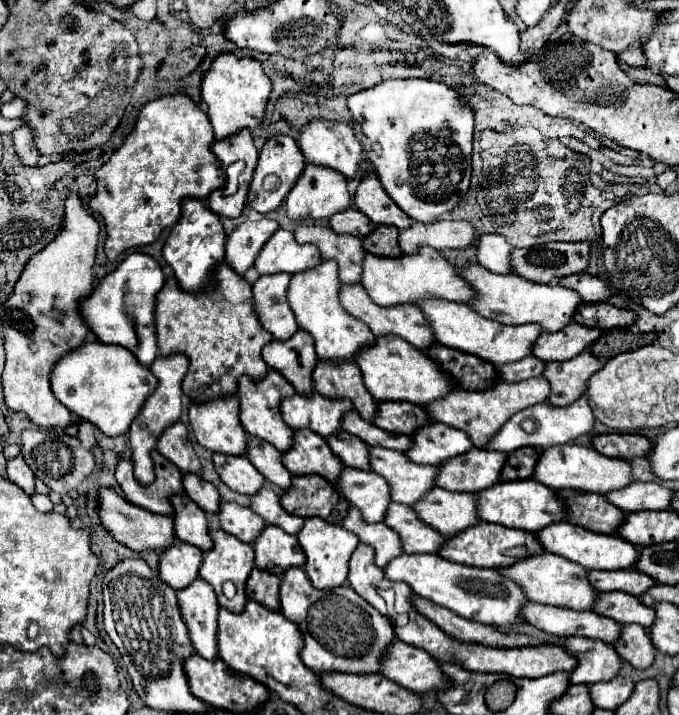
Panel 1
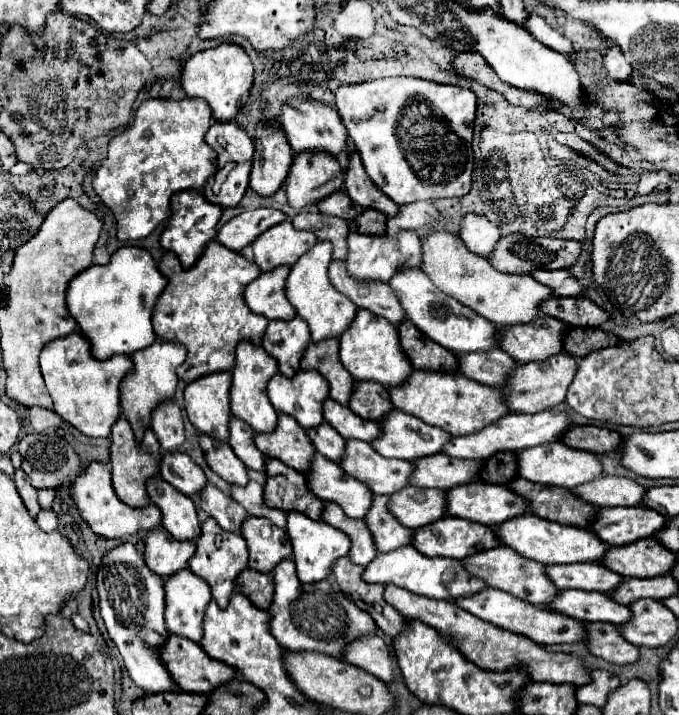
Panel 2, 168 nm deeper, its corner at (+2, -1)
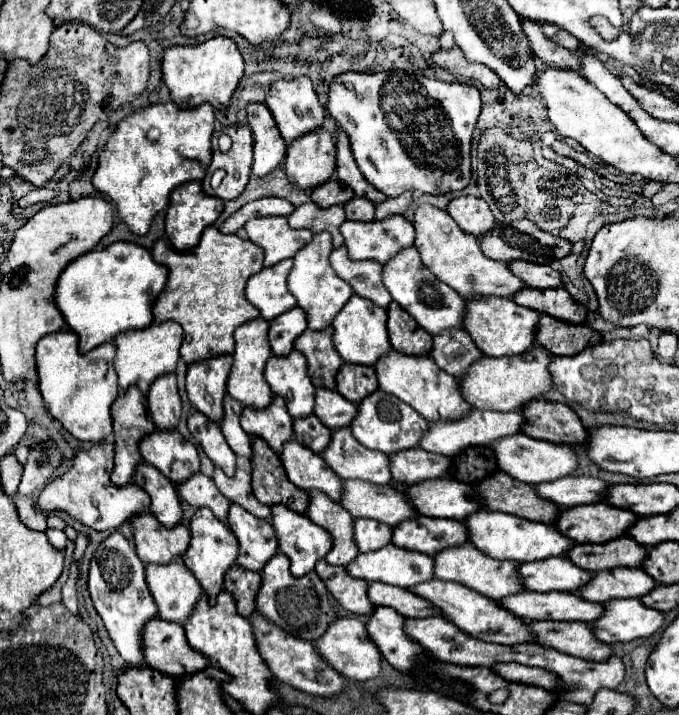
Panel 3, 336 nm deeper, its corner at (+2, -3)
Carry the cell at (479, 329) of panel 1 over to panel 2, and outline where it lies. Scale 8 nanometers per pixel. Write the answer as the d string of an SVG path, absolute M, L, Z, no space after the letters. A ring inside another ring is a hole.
M420 268L400 270L392 276L388 284L398 296L400 304L404 306L406 316L416 324L416 328L422 330L434 342L440 342L440 346L448 346L448 350L452 350L454 354L498 348L496 326L492 326L492 322L488 322L486 318L480 318L480 314L474 314L472 310L468 310L464 304L460 304L452 296L438 290L434 282Z

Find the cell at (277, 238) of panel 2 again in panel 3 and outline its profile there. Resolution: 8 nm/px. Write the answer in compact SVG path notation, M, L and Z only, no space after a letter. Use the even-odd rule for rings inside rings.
M284 216L254 218L246 226L250 242L264 250L264 266L274 266L286 258L294 258L310 240L310 230L294 230Z

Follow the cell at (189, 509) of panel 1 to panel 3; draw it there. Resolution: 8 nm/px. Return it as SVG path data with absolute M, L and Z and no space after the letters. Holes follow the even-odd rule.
M142 462L140 468L136 468L134 482L148 492L152 500L150 512L158 518L160 524L164 524L166 528L176 528L178 524L182 524L184 510L180 504L180 496L176 492L176 486L164 474Z

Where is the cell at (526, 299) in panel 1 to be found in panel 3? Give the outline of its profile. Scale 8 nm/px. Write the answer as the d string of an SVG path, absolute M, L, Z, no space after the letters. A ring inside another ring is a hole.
M424 204L416 210L414 218L414 228L416 228L416 242L414 246L420 252L422 264L444 284L454 288L466 302L476 300L476 298L512 298L516 292L524 290L526 284L512 274L508 264L490 260L482 254L480 244L474 236L468 236L456 228L456 222L448 212L438 210L430 204Z

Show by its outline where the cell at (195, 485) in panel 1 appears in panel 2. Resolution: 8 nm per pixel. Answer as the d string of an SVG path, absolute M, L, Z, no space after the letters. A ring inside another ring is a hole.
M178 450L166 452L162 456L160 476L186 496L198 494L206 484L206 476L202 468L186 452L178 452Z

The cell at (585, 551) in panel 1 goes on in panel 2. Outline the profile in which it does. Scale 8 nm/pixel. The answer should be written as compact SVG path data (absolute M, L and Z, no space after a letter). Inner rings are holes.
M520 514L516 518L510 518L508 522L502 522L494 528L496 538L500 544L512 548L524 558L536 560L540 564L572 564L572 562L598 562L600 554L608 550L608 544L600 542L590 530L586 528L572 528L572 526L560 526L556 522L544 522L532 514Z

